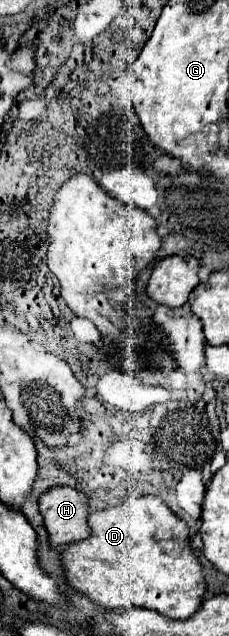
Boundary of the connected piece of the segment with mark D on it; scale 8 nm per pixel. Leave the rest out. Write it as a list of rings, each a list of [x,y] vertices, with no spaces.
[[[157,496],[127,498],[119,506],[91,512],[89,524],[93,530],[91,536],[87,540],[71,544],[61,552],[67,582],[75,590],[87,594],[91,602],[109,610],[127,610],[139,606],[177,620],[191,618],[199,610],[203,596],[207,594],[203,566],[199,558],[193,554],[193,548],[189,544],[187,522],[181,520],[161,498]]]

